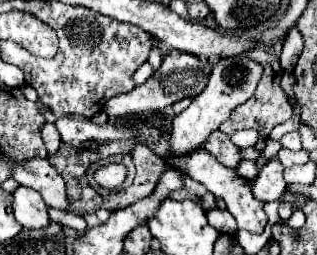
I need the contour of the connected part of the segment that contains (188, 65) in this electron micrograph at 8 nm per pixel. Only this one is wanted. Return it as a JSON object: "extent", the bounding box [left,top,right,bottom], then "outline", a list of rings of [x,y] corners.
{"extent":[105,49,211,117],"outline":[[[173,49],[163,59],[161,67],[143,85],[135,87],[131,93],[121,93],[121,95],[113,97],[111,101],[107,101],[105,113],[109,117],[125,117],[125,115],[137,115],[137,113],[165,111],[167,107],[171,107],[173,103],[177,103],[185,97],[197,97],[205,89],[209,73],[211,73],[209,61],[195,57],[191,53],[183,53],[183,51]]]}

